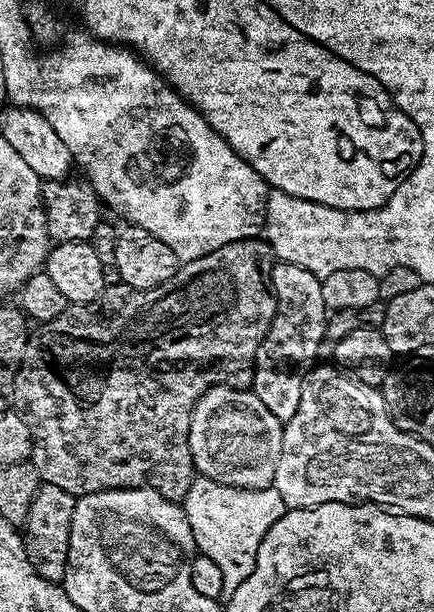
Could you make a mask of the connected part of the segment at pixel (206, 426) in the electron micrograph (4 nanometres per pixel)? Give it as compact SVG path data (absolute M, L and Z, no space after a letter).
M210 387L199 398L197 418L189 431L189 449L193 453L196 472L202 478L212 479L221 485L250 491L266 491L275 482L277 461L281 461L284 420L273 417L265 405L250 390L234 387Z

